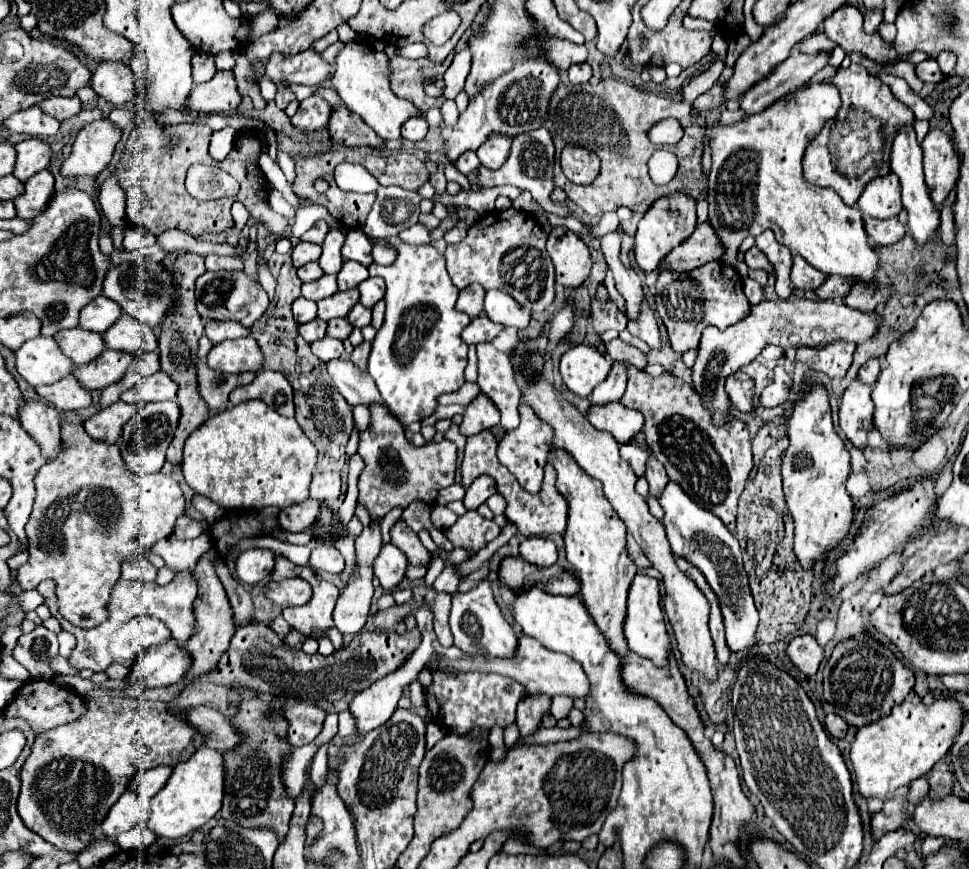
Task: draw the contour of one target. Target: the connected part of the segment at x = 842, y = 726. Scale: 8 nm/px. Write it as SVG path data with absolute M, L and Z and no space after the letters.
M830 713L830 715L826 715L826 729L834 739L844 739L848 725L842 721L842 717Z

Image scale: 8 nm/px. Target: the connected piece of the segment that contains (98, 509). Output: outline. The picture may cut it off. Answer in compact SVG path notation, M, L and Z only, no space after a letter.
M64 425L62 441L66 449L54 462L43 465L34 480L37 490L34 509L26 523L30 559L16 571L16 581L22 589L36 589L40 581L54 579L58 587L60 613L72 625L90 629L108 617L106 604L114 583L120 577L120 563L132 555L148 555L156 541L172 533L176 517L184 513L184 497L180 485L168 475L136 475L128 471L118 445L90 439L82 425Z

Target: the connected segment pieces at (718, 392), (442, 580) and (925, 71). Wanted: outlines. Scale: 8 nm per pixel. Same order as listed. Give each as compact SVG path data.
M792 297L788 301L762 301L752 307L750 315L724 331L718 327L706 327L702 333L700 349L698 349L698 359L692 367L692 387L702 395L704 407L712 415L712 423L718 427L726 419L730 419L730 399L724 391L724 381L728 375L738 371L742 365L748 365L754 361L760 351L766 347L766 343L780 345L784 349L798 349L802 345L806 347L815 347L812 341L812 329L822 329L826 333L824 343L834 343L834 341L852 341L852 343L862 343L870 339L876 329L878 329L878 315L874 313L862 313L858 309L850 309L844 303L838 301L810 301L804 297Z
M444 561L444 571L438 575L434 585L438 587L438 591L444 591L444 593L452 595L456 591L458 583L460 583L460 577L456 575L456 565L450 563L450 561Z
M928 59L928 61L918 63L916 75L918 75L918 79L924 81L924 83L938 83L938 81L948 79L948 75L942 73L942 69L940 69L940 77L938 77L938 61L936 61L936 59Z

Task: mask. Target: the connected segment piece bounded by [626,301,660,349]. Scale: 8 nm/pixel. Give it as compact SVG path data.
M646 301L642 303L642 311L640 311L638 321L630 321L626 329L634 337L642 339L648 347L652 347L652 349L658 349L660 347L660 333L657 319Z

